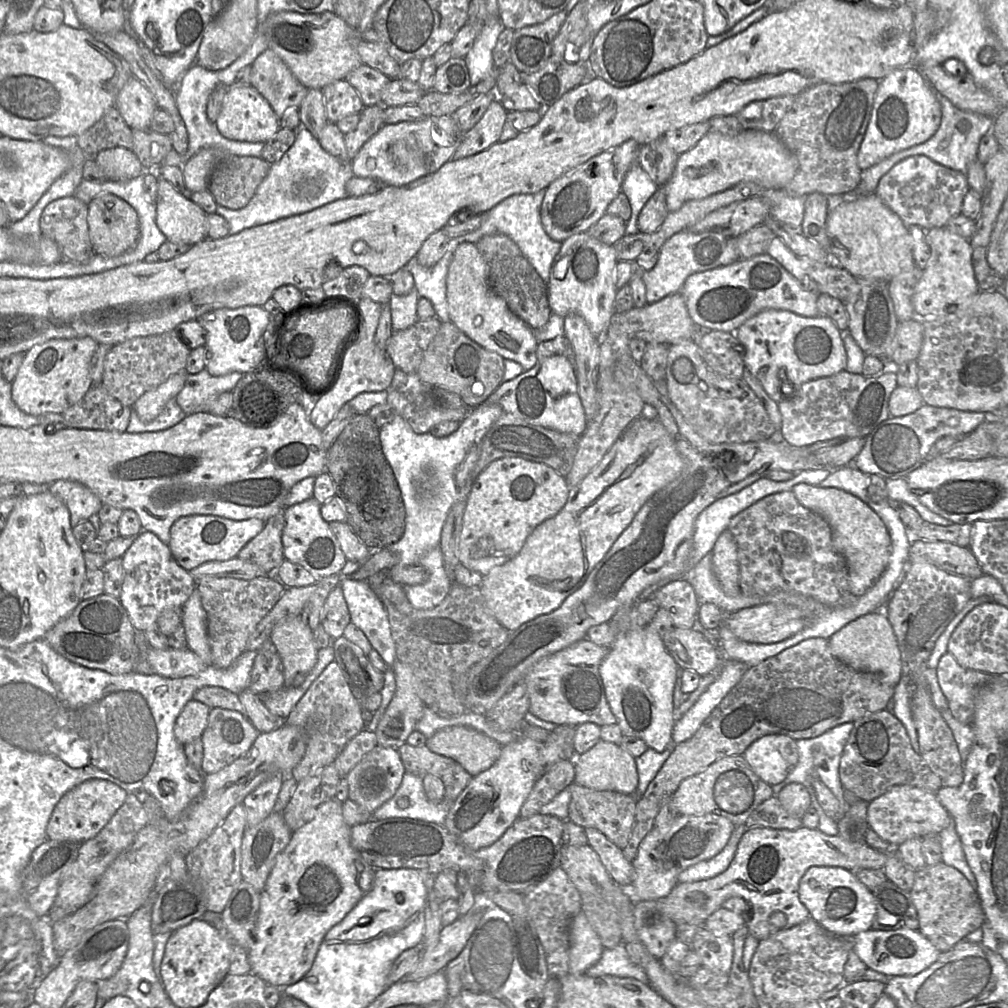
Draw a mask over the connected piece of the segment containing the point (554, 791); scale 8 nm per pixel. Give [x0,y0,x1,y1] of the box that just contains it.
[520,760,575,818]

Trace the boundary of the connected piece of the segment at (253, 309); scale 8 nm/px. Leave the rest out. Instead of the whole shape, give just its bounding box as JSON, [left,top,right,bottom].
[196,306,275,376]

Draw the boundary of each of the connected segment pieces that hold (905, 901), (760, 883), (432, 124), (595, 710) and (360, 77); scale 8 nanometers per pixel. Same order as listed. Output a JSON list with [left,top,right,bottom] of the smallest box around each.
[[872,880,919,930],[658,826,887,941],[352,116,464,186],[522,638,617,727],[345,64,391,107]]

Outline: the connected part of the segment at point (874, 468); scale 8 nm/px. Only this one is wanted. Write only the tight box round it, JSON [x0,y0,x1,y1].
[853,403,987,480]

